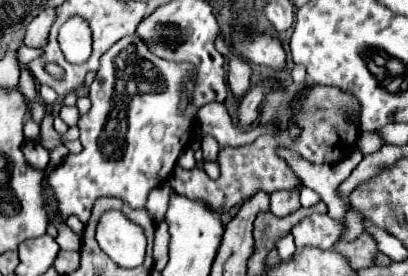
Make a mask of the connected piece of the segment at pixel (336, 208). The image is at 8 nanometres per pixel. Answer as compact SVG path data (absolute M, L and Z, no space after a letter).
M357 146L343 162L337 162L337 166L315 166L311 162L303 162L303 158L295 158L295 154L291 154L291 150L279 150L279 156L287 158L287 162L291 162L291 170L295 170L295 174L299 174L303 186L315 190L321 196L321 200L329 208L327 214L331 218L343 218L345 216L347 200L339 198L337 186L363 160L363 154Z

